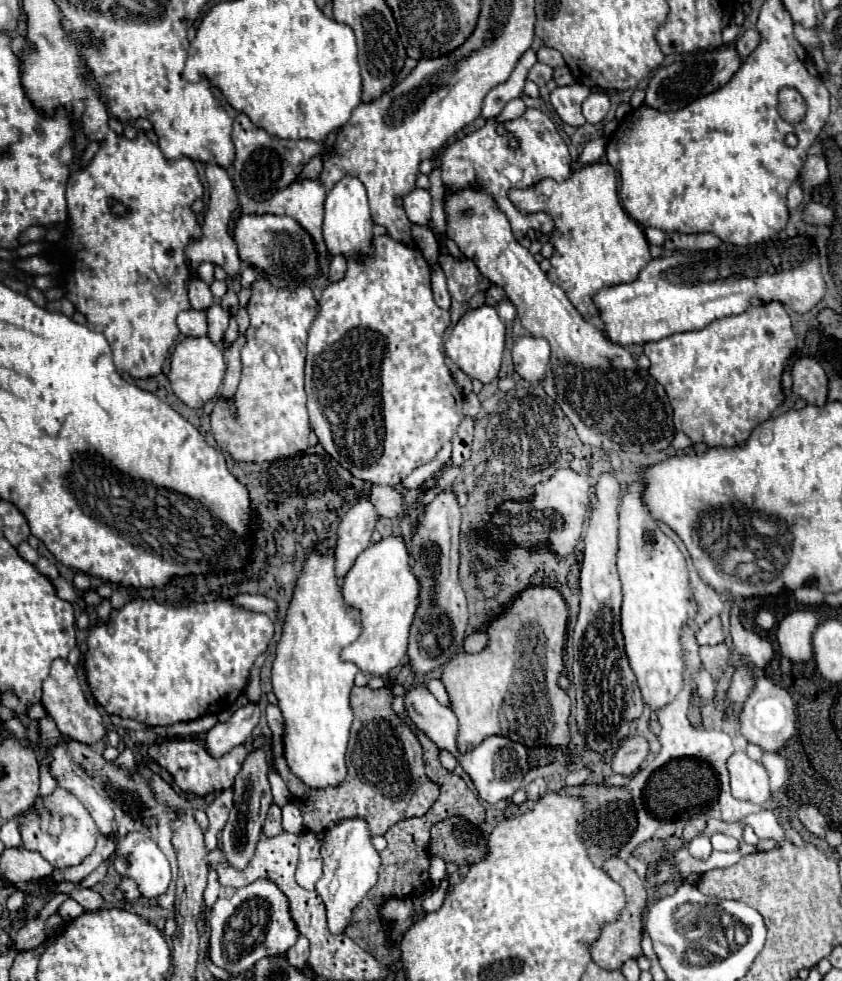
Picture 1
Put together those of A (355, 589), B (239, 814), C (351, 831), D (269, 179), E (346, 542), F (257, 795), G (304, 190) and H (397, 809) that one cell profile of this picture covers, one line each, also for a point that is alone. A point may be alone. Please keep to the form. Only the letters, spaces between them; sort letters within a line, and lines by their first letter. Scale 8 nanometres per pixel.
A
B F
C
D
E
G
H

